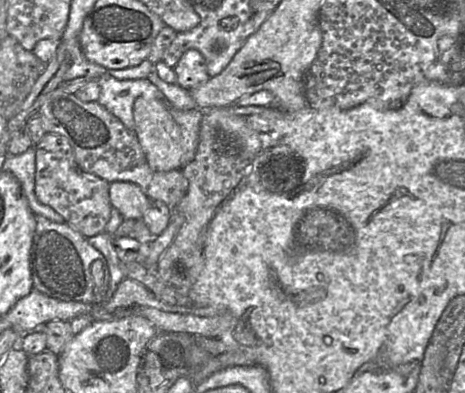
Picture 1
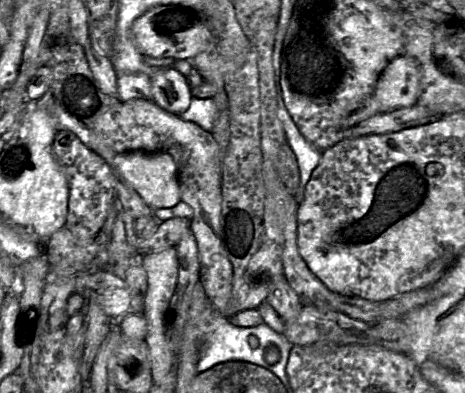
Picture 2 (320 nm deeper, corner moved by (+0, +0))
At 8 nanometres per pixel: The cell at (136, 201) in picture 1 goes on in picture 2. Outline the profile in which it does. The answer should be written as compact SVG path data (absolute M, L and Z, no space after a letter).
M130 151L117 155L114 164L119 175L135 189L152 210L171 208L181 202L178 168L170 154L164 152L149 154L140 151Z

